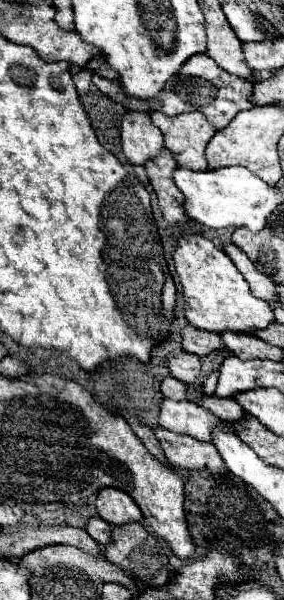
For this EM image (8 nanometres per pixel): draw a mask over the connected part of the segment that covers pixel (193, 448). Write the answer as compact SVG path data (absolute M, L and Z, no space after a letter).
M162 427L156 429L154 433L172 467L202 469L208 473L228 473L226 463L218 457L218 451L214 449L214 445L200 443L188 435L170 433L168 429L162 429Z

